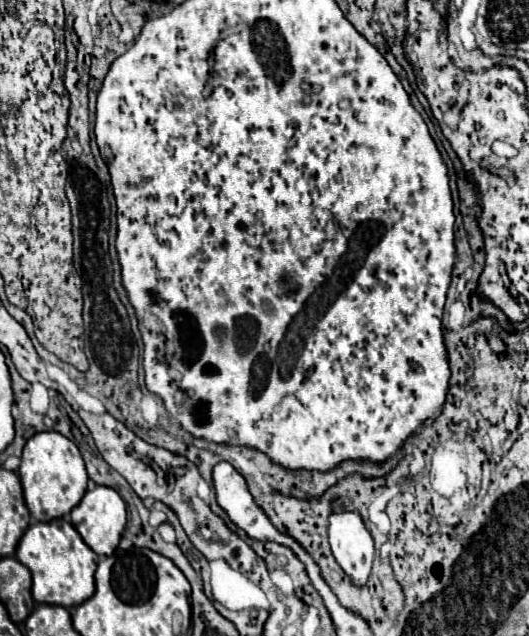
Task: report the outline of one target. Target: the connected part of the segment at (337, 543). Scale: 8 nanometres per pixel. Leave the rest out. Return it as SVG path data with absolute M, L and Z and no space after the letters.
M352 511L332 513L328 537L336 563L352 579L352 583L356 583L356 587L364 587L376 551L372 535L368 533L362 517Z

